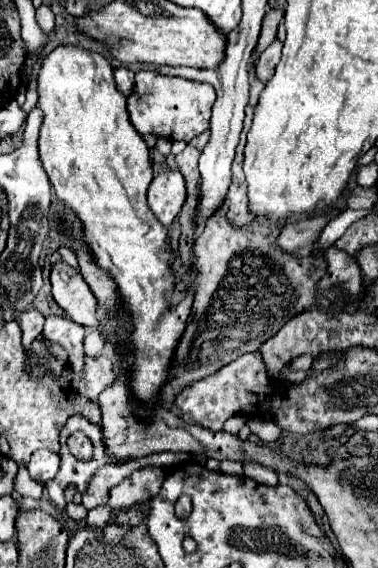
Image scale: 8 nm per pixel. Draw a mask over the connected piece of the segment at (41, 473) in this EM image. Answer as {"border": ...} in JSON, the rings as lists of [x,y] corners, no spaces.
{"border":[[[41,448],[41,450],[33,452],[33,456],[31,456],[29,474],[35,480],[47,482],[47,480],[51,480],[59,472],[59,464],[61,464],[61,456],[57,452]]]}

